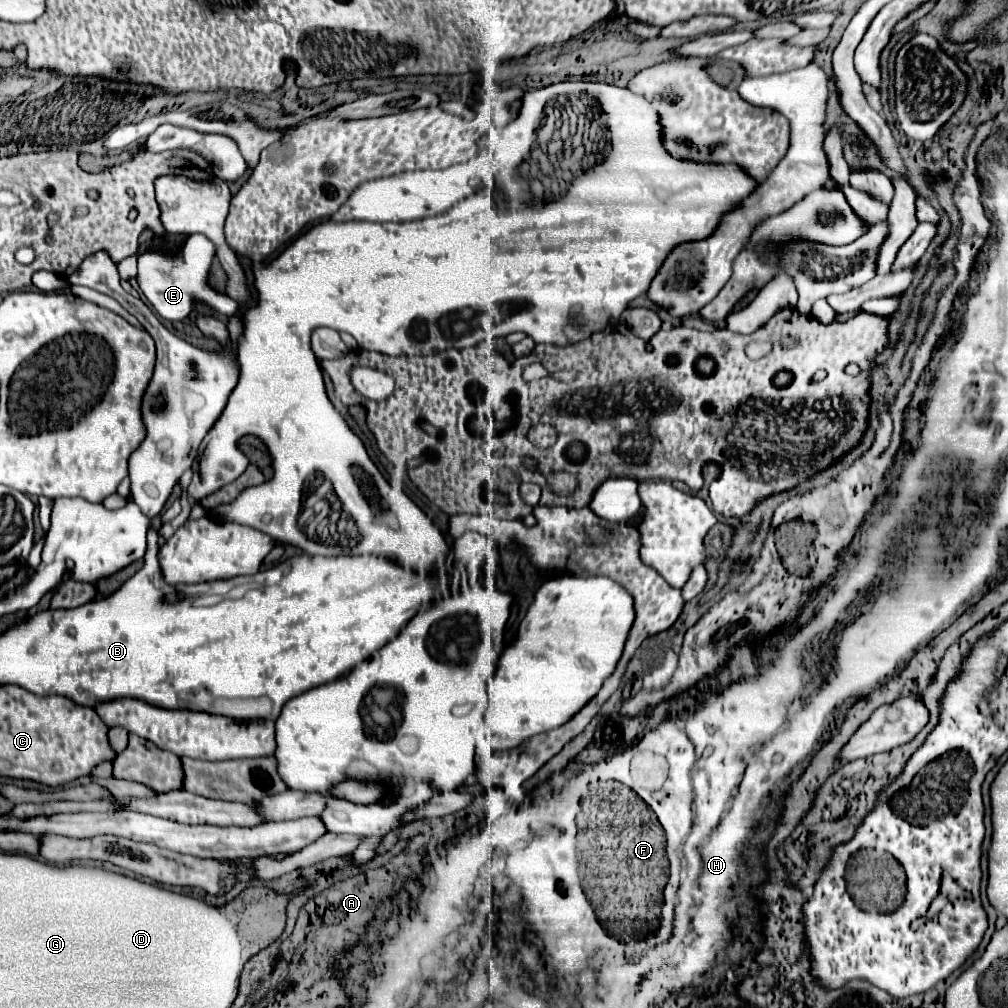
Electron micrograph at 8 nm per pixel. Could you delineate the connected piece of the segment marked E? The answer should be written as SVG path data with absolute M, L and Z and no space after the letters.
M190 234L182 248L176 254L168 254L162 250L150 250L138 256L138 286L142 294L148 298L152 308L170 322L184 320L192 312L196 304L206 304L222 316L232 316L238 312L238 304L208 286L208 270L216 248L202 234Z

